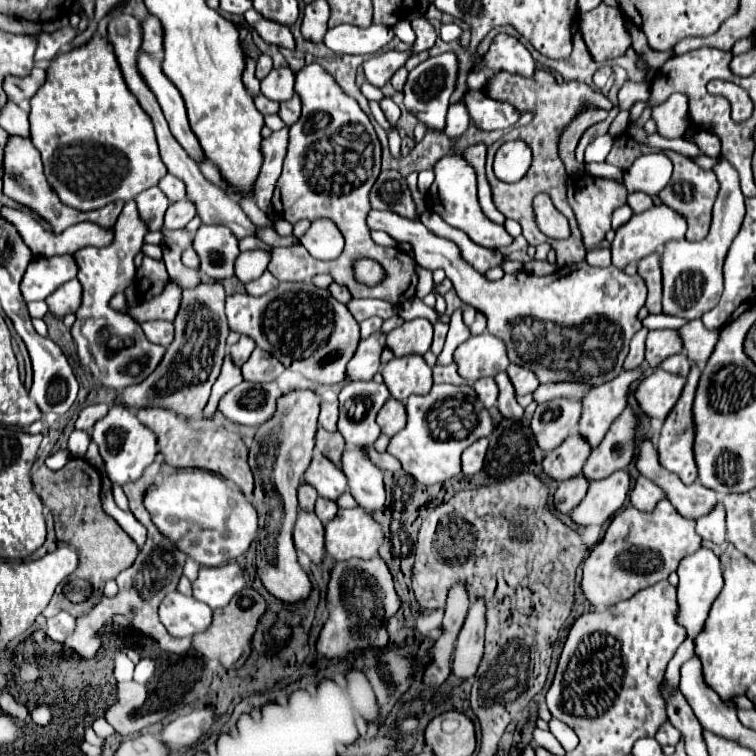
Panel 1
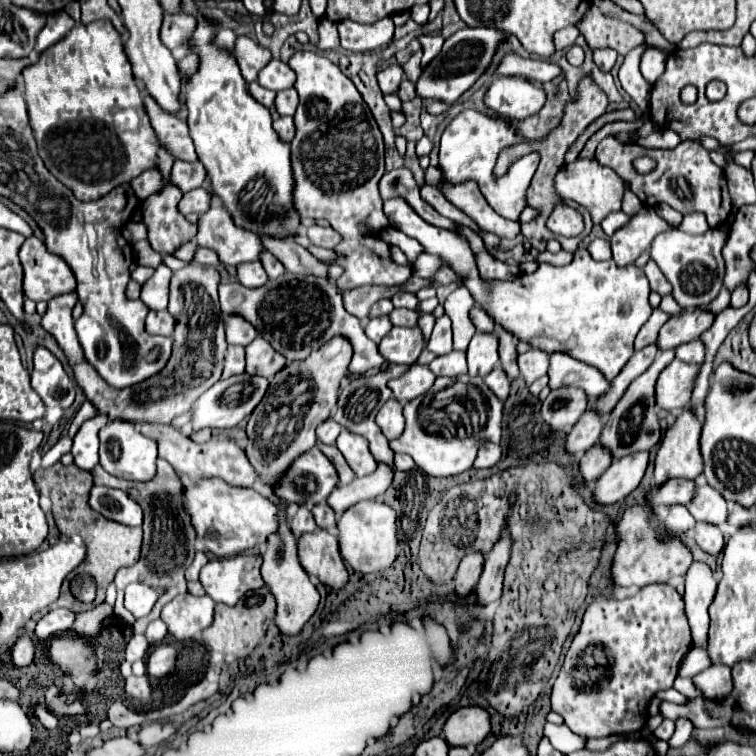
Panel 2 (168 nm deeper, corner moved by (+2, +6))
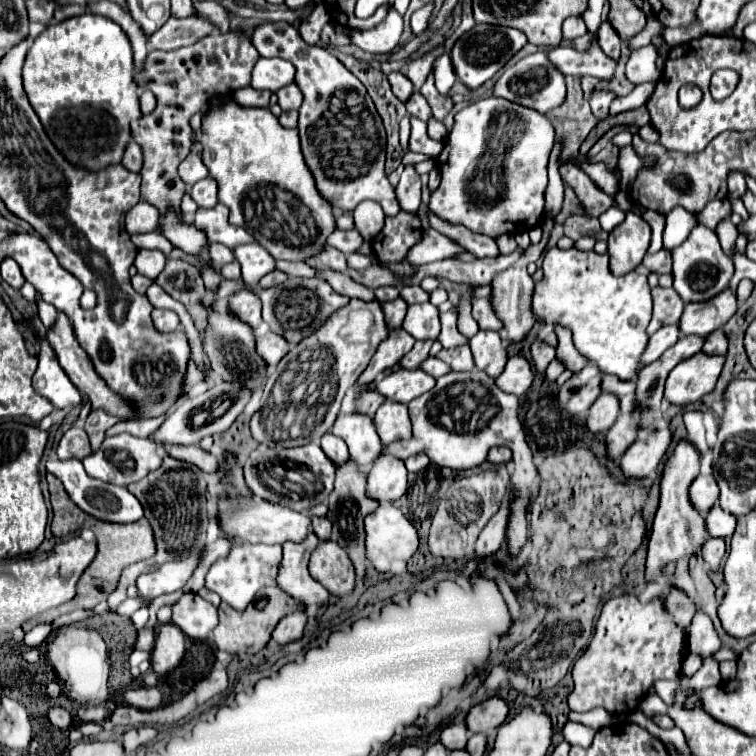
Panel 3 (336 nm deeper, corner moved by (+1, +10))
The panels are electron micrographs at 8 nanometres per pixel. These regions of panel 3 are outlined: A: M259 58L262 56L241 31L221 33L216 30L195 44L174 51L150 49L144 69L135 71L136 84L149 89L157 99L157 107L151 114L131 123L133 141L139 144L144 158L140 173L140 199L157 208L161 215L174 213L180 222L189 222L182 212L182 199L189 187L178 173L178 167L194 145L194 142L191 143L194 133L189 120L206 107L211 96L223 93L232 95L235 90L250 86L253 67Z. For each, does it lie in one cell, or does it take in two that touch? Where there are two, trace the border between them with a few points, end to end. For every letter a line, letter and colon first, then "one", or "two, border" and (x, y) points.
A: one

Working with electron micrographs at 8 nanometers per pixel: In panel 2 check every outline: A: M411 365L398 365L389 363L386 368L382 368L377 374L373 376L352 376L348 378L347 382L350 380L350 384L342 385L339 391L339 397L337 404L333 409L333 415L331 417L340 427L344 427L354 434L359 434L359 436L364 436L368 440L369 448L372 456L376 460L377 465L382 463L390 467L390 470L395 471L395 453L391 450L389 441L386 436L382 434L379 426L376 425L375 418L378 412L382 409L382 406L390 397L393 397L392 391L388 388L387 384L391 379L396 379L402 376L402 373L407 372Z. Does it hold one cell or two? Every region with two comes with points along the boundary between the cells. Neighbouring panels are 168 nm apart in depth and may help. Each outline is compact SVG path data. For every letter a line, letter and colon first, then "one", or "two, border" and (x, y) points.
A: one

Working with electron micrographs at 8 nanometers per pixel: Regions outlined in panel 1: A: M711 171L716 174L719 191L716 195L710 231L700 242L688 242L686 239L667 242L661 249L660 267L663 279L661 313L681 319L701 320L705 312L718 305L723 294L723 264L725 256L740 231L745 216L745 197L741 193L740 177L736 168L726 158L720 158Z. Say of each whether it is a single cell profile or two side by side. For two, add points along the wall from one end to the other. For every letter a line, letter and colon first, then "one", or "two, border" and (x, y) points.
A: one

